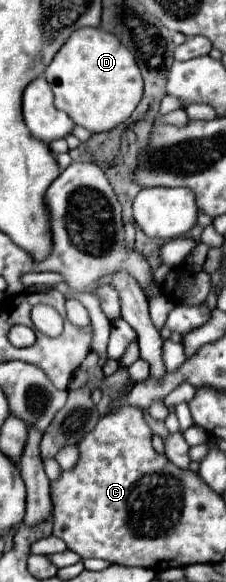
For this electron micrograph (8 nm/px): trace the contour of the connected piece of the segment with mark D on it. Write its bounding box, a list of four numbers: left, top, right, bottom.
[45,27,143,133]

